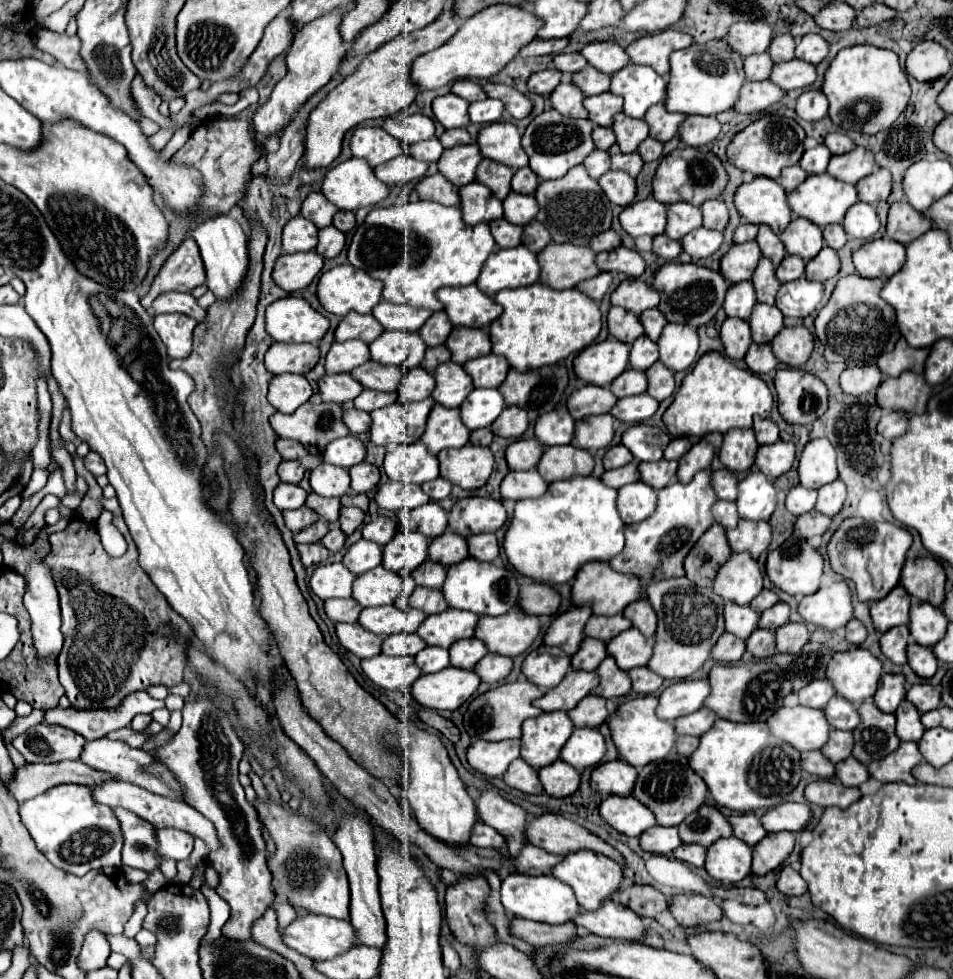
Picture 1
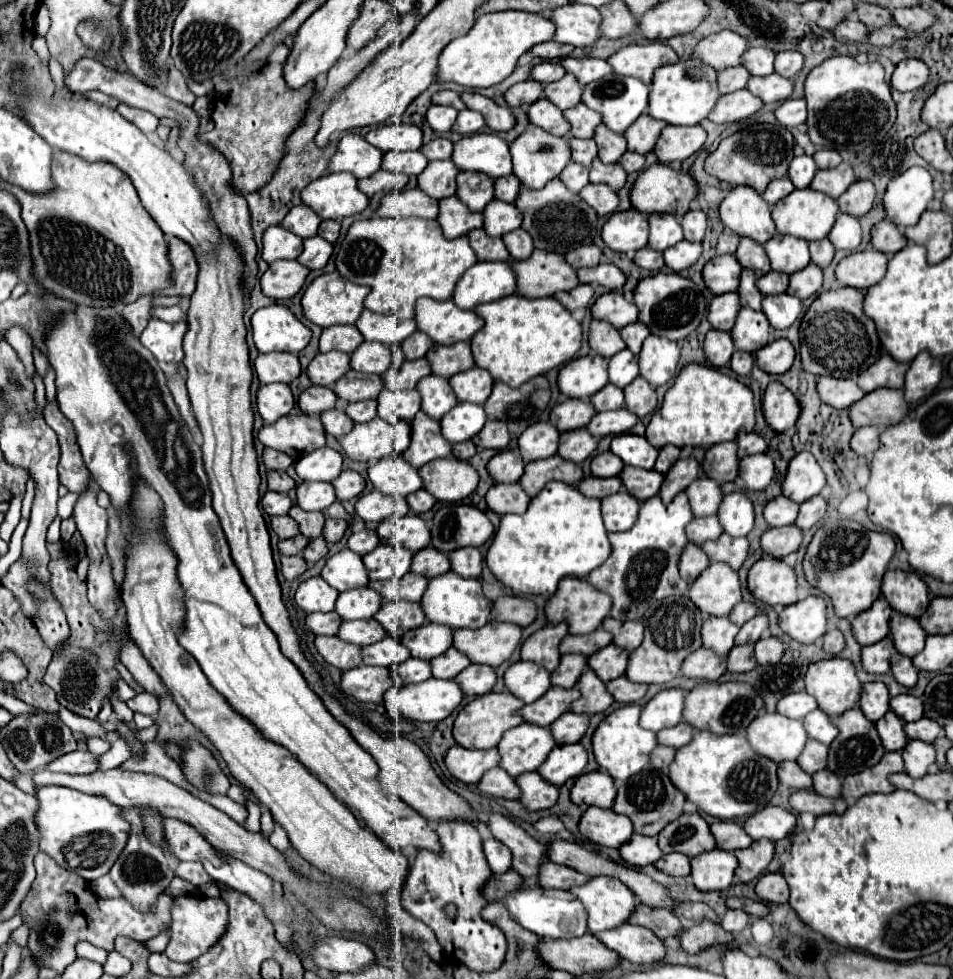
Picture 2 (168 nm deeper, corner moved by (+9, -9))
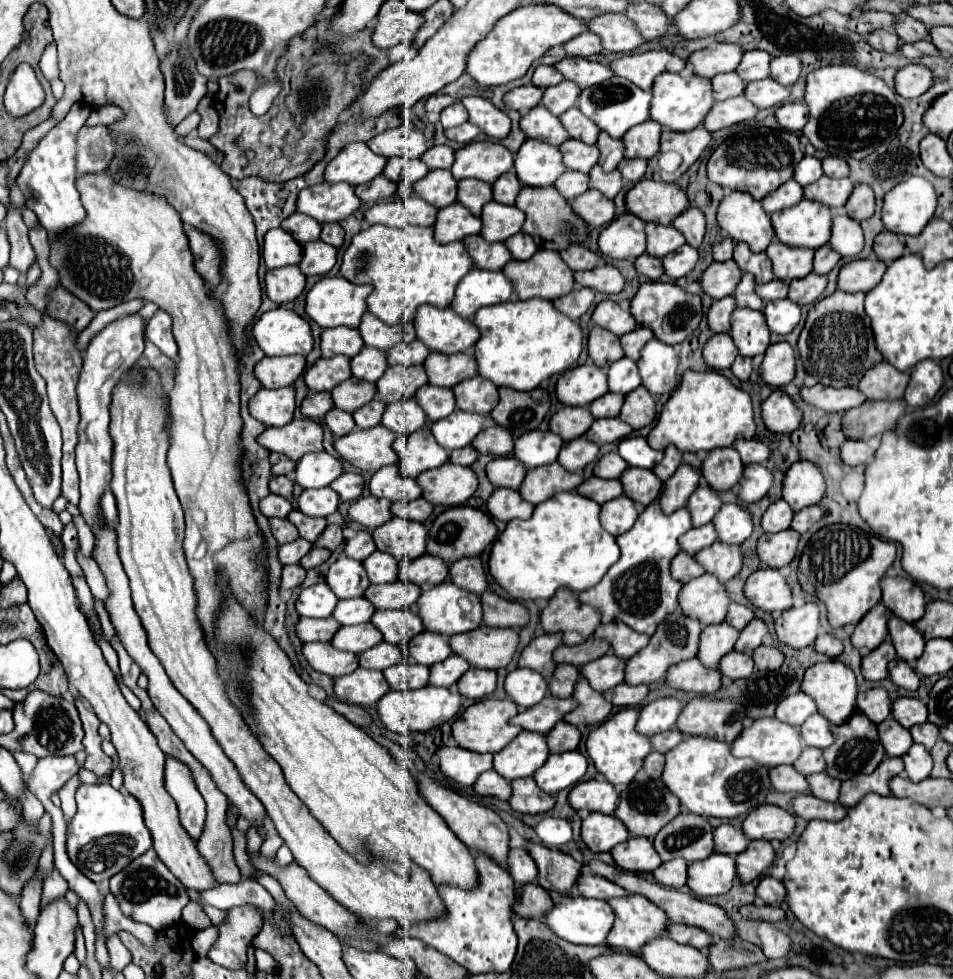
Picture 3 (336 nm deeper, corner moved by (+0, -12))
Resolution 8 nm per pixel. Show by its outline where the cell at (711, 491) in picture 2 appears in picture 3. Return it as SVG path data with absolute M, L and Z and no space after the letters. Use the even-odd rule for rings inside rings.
M708 484L698 486L688 500L688 510L692 514L692 524L694 526L708 524L716 516L716 512L720 510L720 506L722 506L722 500L720 500L720 496L714 488L710 488Z

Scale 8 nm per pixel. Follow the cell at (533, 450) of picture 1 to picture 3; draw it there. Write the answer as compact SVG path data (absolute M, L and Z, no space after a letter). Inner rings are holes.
M506 456L506 458L494 458L488 466L486 466L486 474L490 478L490 482L496 488L514 488L518 490L524 476L526 476L526 466L520 464L520 460L516 460L514 456Z

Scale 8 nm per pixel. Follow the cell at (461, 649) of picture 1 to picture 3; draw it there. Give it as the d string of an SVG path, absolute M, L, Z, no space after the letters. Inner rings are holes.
M452 654L444 662L438 662L430 668L430 684L432 686L452 686L460 680L460 676L468 668L470 668L470 664L464 658Z

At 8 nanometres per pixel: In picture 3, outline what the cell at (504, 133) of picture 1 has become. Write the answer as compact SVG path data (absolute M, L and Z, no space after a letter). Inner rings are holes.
M470 142L456 150L452 174L456 180L480 178L494 184L514 166L514 154L498 142Z

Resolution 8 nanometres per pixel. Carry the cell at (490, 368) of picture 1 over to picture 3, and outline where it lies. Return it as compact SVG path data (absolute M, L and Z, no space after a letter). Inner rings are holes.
M482 376L468 378L456 384L452 390L456 396L458 410L490 414L492 408L498 404L498 386Z

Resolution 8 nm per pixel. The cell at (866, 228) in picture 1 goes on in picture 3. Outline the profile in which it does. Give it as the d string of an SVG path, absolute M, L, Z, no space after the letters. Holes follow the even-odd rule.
M834 216L832 220L832 238L830 246L840 252L842 256L856 256L864 248L864 234L860 222L852 220L850 216Z

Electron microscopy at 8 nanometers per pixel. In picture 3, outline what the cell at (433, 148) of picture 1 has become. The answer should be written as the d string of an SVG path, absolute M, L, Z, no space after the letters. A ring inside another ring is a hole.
M416 158L416 160L388 160L386 168L384 168L384 176L388 180L394 180L394 182L402 182L402 180L408 180L408 182L418 182L422 180L426 174L428 174L428 166Z

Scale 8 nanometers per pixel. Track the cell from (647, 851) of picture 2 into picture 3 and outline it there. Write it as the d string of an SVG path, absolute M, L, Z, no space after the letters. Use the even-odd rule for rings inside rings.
M630 838L612 848L612 856L616 866L628 872L652 872L662 864L652 840L648 838Z

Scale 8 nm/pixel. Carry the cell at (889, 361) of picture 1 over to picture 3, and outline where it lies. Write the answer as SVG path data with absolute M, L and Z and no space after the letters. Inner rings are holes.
M880 362L876 368L870 368L870 372L864 374L858 388L868 400L896 400L904 396L908 380L910 372L900 372L892 364Z

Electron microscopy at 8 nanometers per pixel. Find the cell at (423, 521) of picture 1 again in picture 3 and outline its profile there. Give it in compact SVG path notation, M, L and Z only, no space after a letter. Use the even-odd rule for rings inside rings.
M396 516L374 532L374 540L398 560L414 560L426 552L428 530L424 524Z

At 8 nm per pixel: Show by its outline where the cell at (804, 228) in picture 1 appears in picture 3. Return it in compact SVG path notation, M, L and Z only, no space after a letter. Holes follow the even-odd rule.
M774 240L768 246L766 254L772 260L774 276L780 280L790 282L794 278L804 278L812 272L812 258L814 258L812 248L792 248Z

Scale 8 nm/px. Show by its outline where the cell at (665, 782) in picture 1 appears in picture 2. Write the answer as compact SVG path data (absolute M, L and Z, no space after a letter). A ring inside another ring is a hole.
M651 769L629 777L625 783L617 787L617 797L613 803L613 811L627 815L633 821L633 831L639 835L657 835L669 821L675 821L683 813L685 797L675 789L667 777L667 769Z

